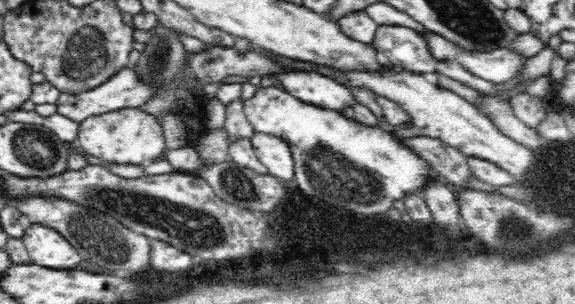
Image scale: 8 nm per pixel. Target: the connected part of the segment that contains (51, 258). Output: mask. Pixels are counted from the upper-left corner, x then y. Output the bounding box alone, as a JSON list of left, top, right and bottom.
[22,224,80,270]

